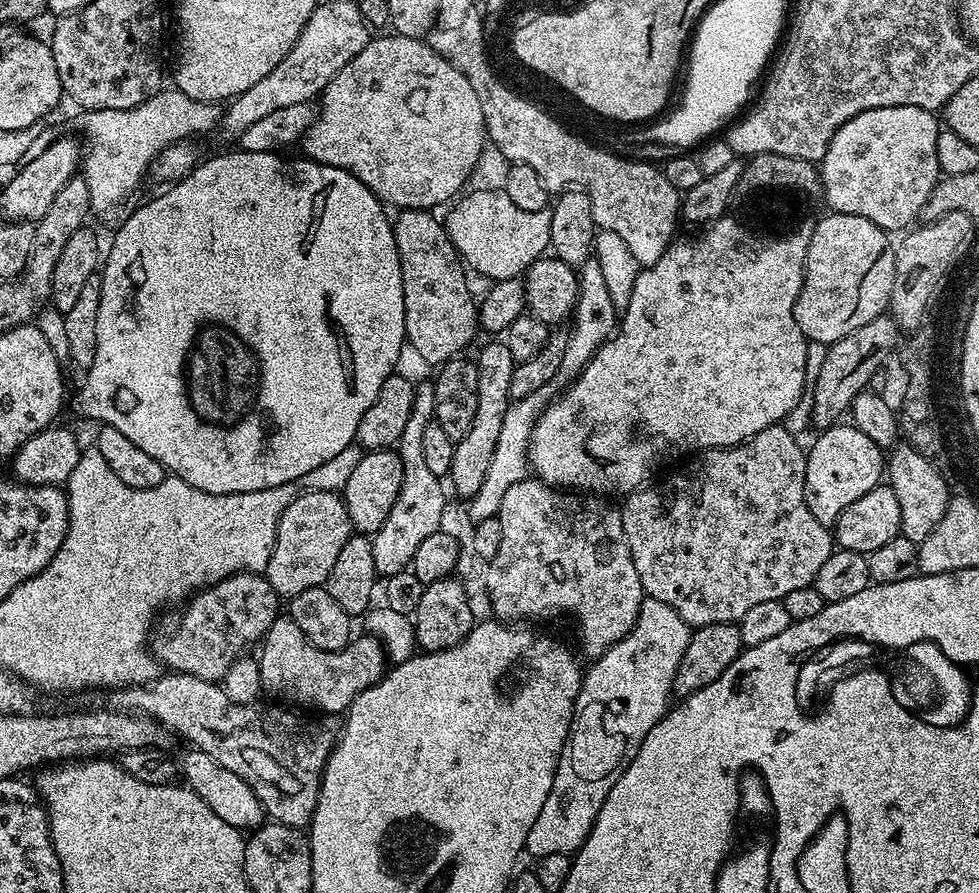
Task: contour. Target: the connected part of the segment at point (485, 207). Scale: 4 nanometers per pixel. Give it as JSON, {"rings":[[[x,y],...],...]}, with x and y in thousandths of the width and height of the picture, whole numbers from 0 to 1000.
{"rings":[[[490,211],[480,215],[461,230],[462,239],[456,245],[460,271],[475,297],[495,309],[495,315],[528,312],[561,281],[563,236],[529,235],[514,213]]]}

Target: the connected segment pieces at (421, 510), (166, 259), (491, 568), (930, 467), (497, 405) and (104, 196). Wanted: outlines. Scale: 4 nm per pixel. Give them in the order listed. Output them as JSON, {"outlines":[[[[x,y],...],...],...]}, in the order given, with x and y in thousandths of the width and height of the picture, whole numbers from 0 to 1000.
{"outlines":[[[[431,428],[425,430],[425,445],[423,446],[423,459],[419,459],[419,469],[415,471],[415,482],[411,482],[411,490],[407,498],[407,505],[411,513],[411,549],[402,562],[402,571],[398,571],[398,580],[379,601],[382,611],[382,634],[384,644],[388,647],[395,647],[408,641],[418,639],[423,620],[427,617],[427,611],[431,611],[434,602],[439,602],[439,598],[450,595],[454,582],[454,546],[450,534],[443,532],[435,523],[433,506],[431,504],[431,485],[435,483],[435,477],[444,467],[443,459],[443,429]]],[[[229,170],[226,175],[217,175],[213,179],[205,178],[194,195],[181,202],[166,212],[164,219],[148,226],[144,233],[139,233],[127,246],[127,252],[118,260],[114,274],[109,274],[108,286],[104,291],[104,338],[100,343],[100,387],[96,396],[96,405],[85,418],[86,431],[82,434],[82,461],[86,466],[102,466],[102,475],[122,482],[129,486],[137,499],[149,504],[153,513],[161,513],[165,522],[175,532],[189,538],[194,544],[202,549],[210,549],[210,553],[243,553],[244,551],[258,551],[272,549],[289,542],[301,542],[308,531],[317,531],[321,522],[329,522],[329,517],[337,517],[341,508],[349,508],[349,504],[361,501],[366,482],[366,473],[382,455],[382,446],[386,446],[386,437],[390,437],[390,428],[406,415],[404,406],[409,403],[409,393],[414,393],[413,378],[413,335],[411,334],[411,298],[407,289],[407,275],[402,271],[401,247],[396,246],[393,230],[385,219],[362,195],[349,190],[345,186],[333,186],[324,179],[305,177],[306,179],[289,179],[289,174],[281,170]]],[[[540,535],[525,540],[517,553],[513,553],[511,563],[511,583],[513,585],[513,611],[509,611],[509,620],[504,627],[497,628],[498,636],[498,672],[503,675],[502,689],[511,697],[543,697],[539,694],[568,694],[571,690],[584,690],[588,698],[588,708],[592,711],[592,721],[602,737],[610,737],[627,719],[639,714],[648,701],[654,680],[659,672],[658,657],[652,647],[652,638],[648,638],[648,629],[644,625],[644,611],[639,607],[639,598],[635,594],[635,580],[632,568],[624,569],[620,559],[609,553],[589,553],[584,549],[565,546],[562,542],[556,542],[553,538]]],[[[919,495],[906,507],[905,538],[917,558],[917,571],[921,571],[919,599],[930,602],[939,611],[946,602],[950,602],[950,594],[962,585],[968,570],[970,552],[965,530],[947,515],[927,495]]],[[[503,378],[485,400],[488,414],[488,460],[484,464],[484,474],[480,477],[480,486],[476,490],[465,494],[466,503],[457,536],[462,538],[462,546],[474,562],[481,560],[488,549],[492,549],[492,540],[496,540],[496,530],[501,526],[501,517],[505,513],[505,499],[509,499],[509,485],[513,483],[513,468],[517,468],[517,459],[523,448],[521,441],[521,419],[525,419],[528,404],[521,396],[514,380]]],[[[179,99],[164,100],[149,114],[129,123],[85,124],[78,137],[84,148],[84,196],[92,214],[95,239],[108,240],[133,221],[150,198],[160,172],[194,150],[224,144],[228,120],[220,113],[193,110]]]]}

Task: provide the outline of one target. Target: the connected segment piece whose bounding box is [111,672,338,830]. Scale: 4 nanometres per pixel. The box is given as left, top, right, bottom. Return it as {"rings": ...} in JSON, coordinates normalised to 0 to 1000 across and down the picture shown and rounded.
{"rings":[[[189,753],[164,755],[159,760],[151,763],[150,766],[136,766],[133,770],[115,774],[113,779],[115,794],[152,802],[166,815],[172,816],[173,821],[180,823],[181,820],[182,823],[189,824],[195,837],[204,838],[210,844],[215,844],[215,849],[231,858],[231,862],[239,862],[239,867],[243,867],[243,871],[251,875],[255,885],[264,889],[264,898],[268,898],[271,910],[281,922],[307,929],[318,924],[327,888],[327,872],[331,870],[331,859],[345,828],[344,816],[339,816],[331,807],[334,805],[314,806],[311,802],[301,802],[298,798],[301,796],[282,786],[240,788],[229,776],[224,765],[207,761]]]}

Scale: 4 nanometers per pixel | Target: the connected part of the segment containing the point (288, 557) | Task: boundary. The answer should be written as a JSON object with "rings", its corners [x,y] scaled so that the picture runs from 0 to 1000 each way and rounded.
{"rings":[[[307,551],[288,576],[282,595],[280,616],[272,644],[276,656],[287,670],[308,665],[308,661],[334,655],[337,637],[349,611],[362,599],[351,557],[346,551]]]}

